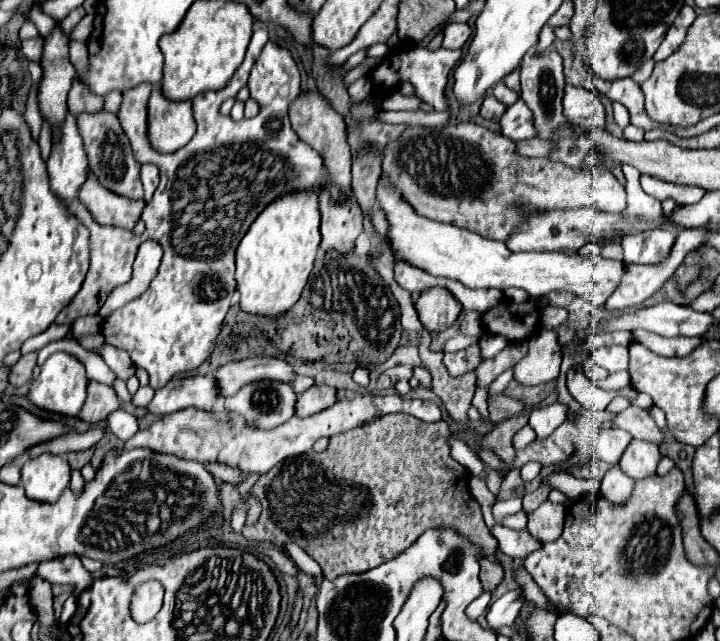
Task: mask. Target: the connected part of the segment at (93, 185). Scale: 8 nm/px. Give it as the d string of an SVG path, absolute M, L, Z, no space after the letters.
M87 168L87 180L83 182L83 188L79 188L79 200L91 210L99 224L113 224L127 230L137 224L145 206L143 200L123 198L109 188L101 188L99 180L91 176L91 168Z

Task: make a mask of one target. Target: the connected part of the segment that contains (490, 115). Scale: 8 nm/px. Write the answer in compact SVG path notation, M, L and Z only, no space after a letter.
M487 94L485 100L483 100L483 104L481 104L481 116L483 116L485 120L499 122L505 110L507 110L507 106L505 106L503 102L499 102L493 94Z

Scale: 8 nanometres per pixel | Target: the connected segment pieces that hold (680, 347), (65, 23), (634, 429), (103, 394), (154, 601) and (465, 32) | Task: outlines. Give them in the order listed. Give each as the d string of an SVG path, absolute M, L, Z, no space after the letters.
M635 330L633 338L641 344L645 344L647 348L651 348L653 352L657 352L659 356L687 356L691 354L691 350L695 346L699 346L703 342L703 338L687 338L687 336L679 336L679 338L665 338L647 330Z
M79 6L79 8L75 8L73 12L69 12L61 22L59 22L59 28L63 30L63 34L65 36L71 36L71 32L73 32L73 28L77 26L77 22L81 20L85 16L85 10Z
M629 406L627 410L615 414L611 422L613 422L613 426L627 430L633 438L649 440L649 442L655 442L655 444L661 444L663 442L661 430L655 426L653 418L643 408Z
M89 382L87 388L87 400L79 412L79 418L87 422L103 422L113 410L119 408L119 398L117 392L101 382Z
M155 580L145 582L137 588L131 600L131 616L139 624L149 622L159 612L161 604L163 604L163 586Z
M447 24L443 30L443 48L461 48L469 36L471 36L471 28L467 24Z

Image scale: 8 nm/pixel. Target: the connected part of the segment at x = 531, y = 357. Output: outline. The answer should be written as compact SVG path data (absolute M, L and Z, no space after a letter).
M541 328L529 338L529 354L513 368L513 380L521 386L537 386L559 376L561 354L557 334Z

